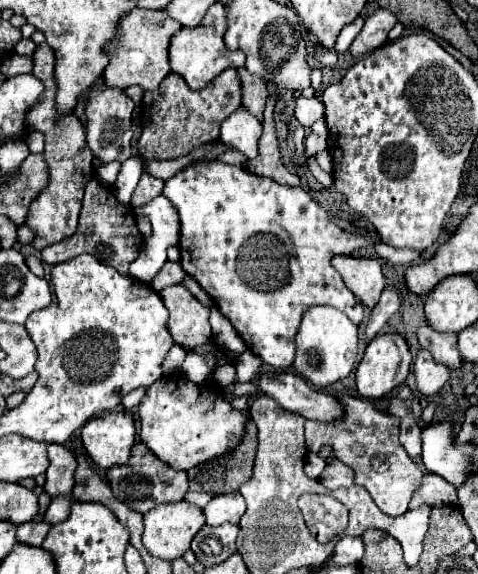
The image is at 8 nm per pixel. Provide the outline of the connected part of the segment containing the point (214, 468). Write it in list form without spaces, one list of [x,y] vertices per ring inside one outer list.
[[[249,419],[249,423],[245,423],[241,443],[237,443],[229,453],[221,455],[219,459],[207,461],[187,471],[189,491],[201,489],[213,495],[237,491],[241,483],[245,483],[251,477],[255,449],[257,449],[257,427]]]

